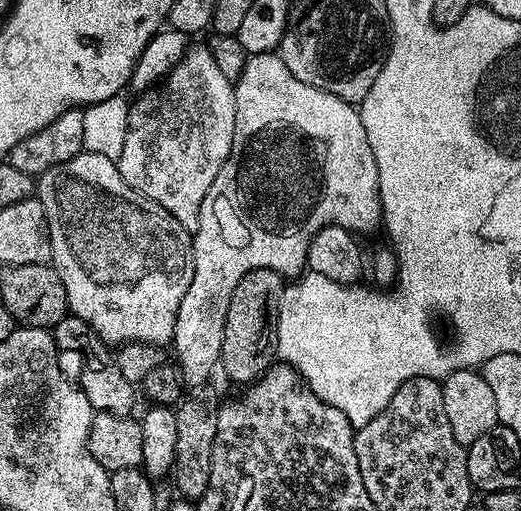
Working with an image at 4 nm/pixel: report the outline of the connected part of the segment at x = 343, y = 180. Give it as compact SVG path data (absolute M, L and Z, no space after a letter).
M277 53L252 54L246 59L244 72L234 83L236 96L236 128L232 136L232 148L228 160L220 168L216 180L212 180L212 188L208 188L208 196L204 196L204 204L200 204L200 220L198 227L192 232L194 240L194 271L192 284L188 284L188 292L184 292L184 300L180 302L180 312L176 314L176 328L172 349L178 359L176 365L182 372L183 383L190 388L202 388L207 385L210 373L216 370L222 357L224 344L224 320L228 316L228 300L232 300L232 292L236 292L236 284L248 272L256 268L268 268L281 274L283 279L294 280L307 269L306 257L310 242L320 232L322 226L339 226L355 235L370 234L382 226L382 197L378 187L378 169L376 156L372 156L372 148L368 144L368 132L364 132L361 113L351 103L340 100L340 96L332 96L332 92L324 92L320 88L312 88L312 84L304 84L304 80L296 80L292 72L288 72L288 64Z

